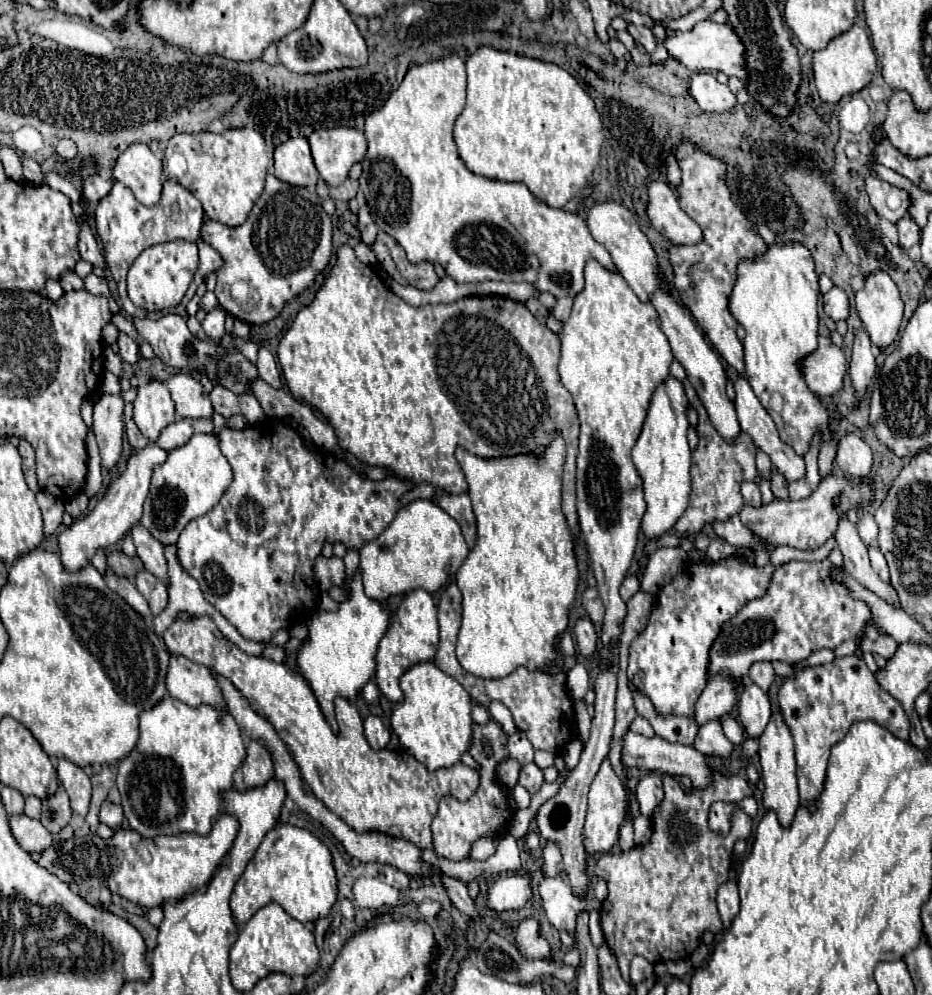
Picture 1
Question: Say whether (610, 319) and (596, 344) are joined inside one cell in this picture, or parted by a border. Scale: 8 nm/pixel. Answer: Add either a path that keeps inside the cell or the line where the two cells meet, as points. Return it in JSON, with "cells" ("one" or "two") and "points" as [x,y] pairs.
{"cells":"one","points":[[597,342]]}

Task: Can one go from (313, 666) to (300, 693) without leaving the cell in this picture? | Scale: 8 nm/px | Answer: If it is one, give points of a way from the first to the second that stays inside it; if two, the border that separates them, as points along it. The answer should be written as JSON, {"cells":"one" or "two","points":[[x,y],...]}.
{"cells":"two","points":[[299,671],[306,678],[308,684],[310,684],[310,688],[314,692],[314,696],[334,732],[338,732],[334,700],[341,696],[354,702]]}

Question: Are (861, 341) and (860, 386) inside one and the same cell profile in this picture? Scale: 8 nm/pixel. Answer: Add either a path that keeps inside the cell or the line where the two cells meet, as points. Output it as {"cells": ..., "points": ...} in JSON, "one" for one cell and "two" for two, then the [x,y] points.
{"cells":"one","points":[[862,363]]}

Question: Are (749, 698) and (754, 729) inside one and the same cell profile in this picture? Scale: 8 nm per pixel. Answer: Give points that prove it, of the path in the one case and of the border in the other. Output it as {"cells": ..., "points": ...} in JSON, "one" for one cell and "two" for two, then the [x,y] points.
{"cells":"one","points":[[752,714]]}

